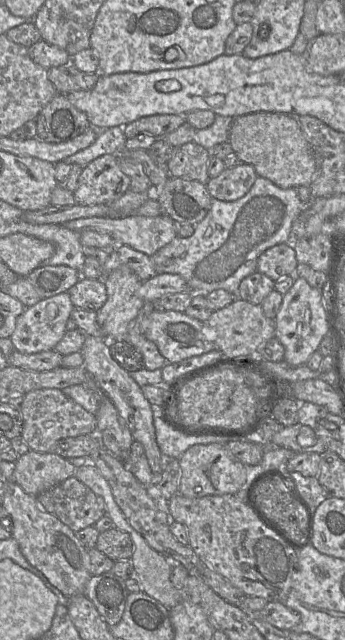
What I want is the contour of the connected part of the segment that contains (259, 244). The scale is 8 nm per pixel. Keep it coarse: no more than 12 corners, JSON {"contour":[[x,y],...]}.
{"contour":[[258,176],[236,201],[212,198],[187,238],[151,256],[194,294],[257,271],[288,243],[297,189]]}

